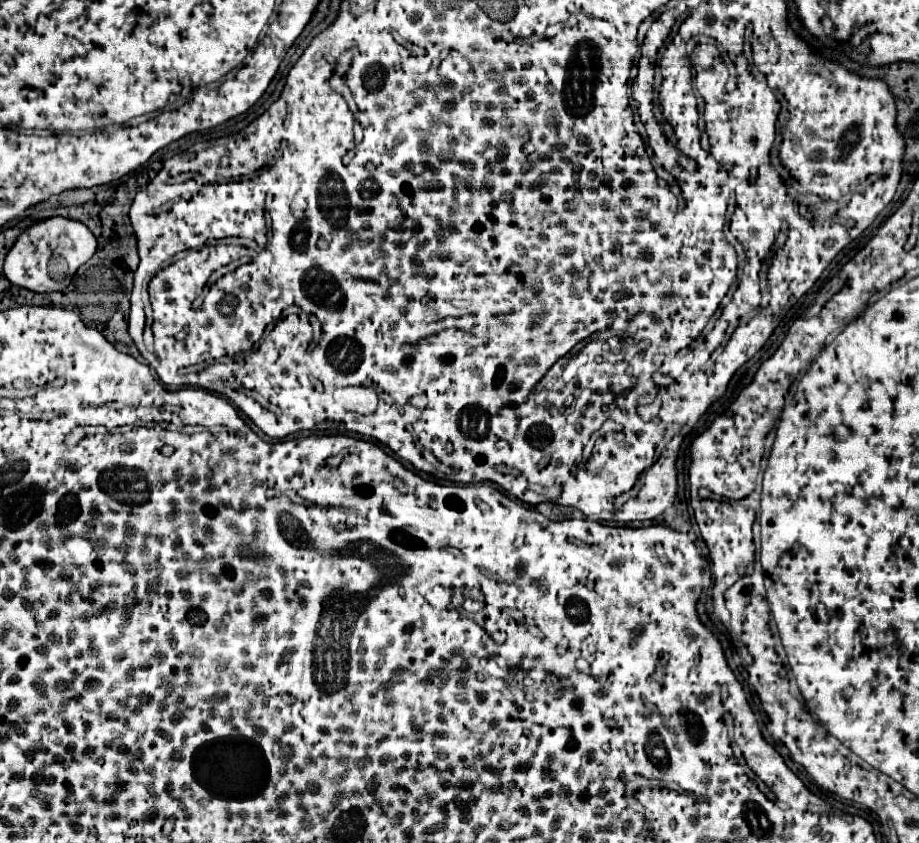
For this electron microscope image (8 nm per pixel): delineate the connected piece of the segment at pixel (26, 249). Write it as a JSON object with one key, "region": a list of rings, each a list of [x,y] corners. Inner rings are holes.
{"region":[[[52,216],[46,220],[38,220],[26,230],[20,232],[14,246],[8,250],[4,260],[6,278],[22,288],[32,292],[54,292],[64,290],[74,276],[74,272],[94,256],[96,238],[90,228],[78,220]]]}

